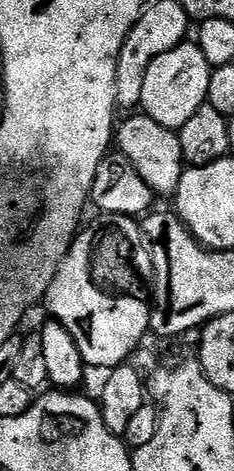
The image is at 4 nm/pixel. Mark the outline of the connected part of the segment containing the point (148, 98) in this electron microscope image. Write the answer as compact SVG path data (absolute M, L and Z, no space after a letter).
M184 42L168 54L160 54L148 66L144 74L144 88L142 90L141 111L160 122L160 126L180 130L196 110L207 103L208 82L212 69L208 58L200 50L196 42Z

